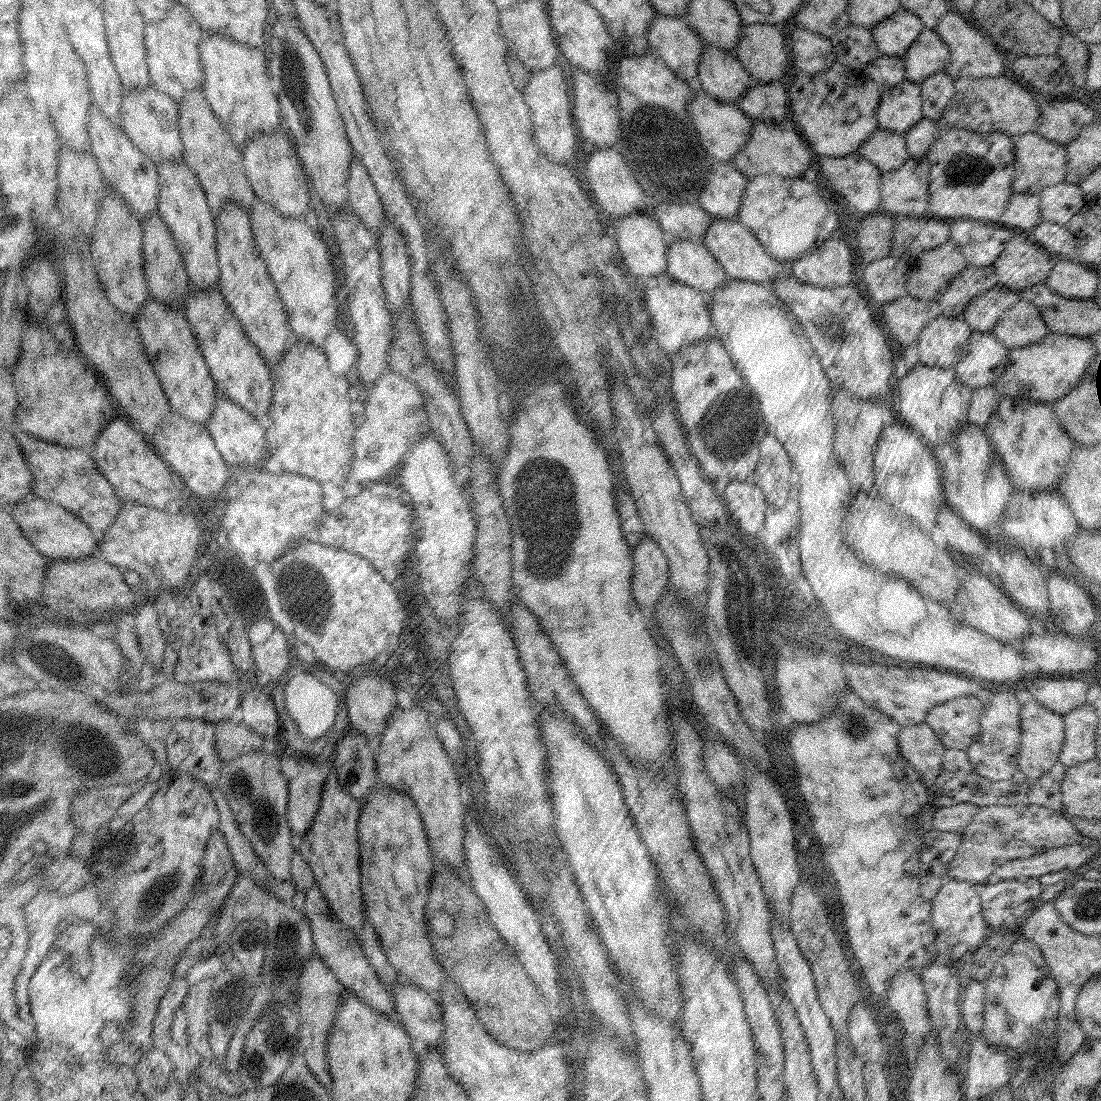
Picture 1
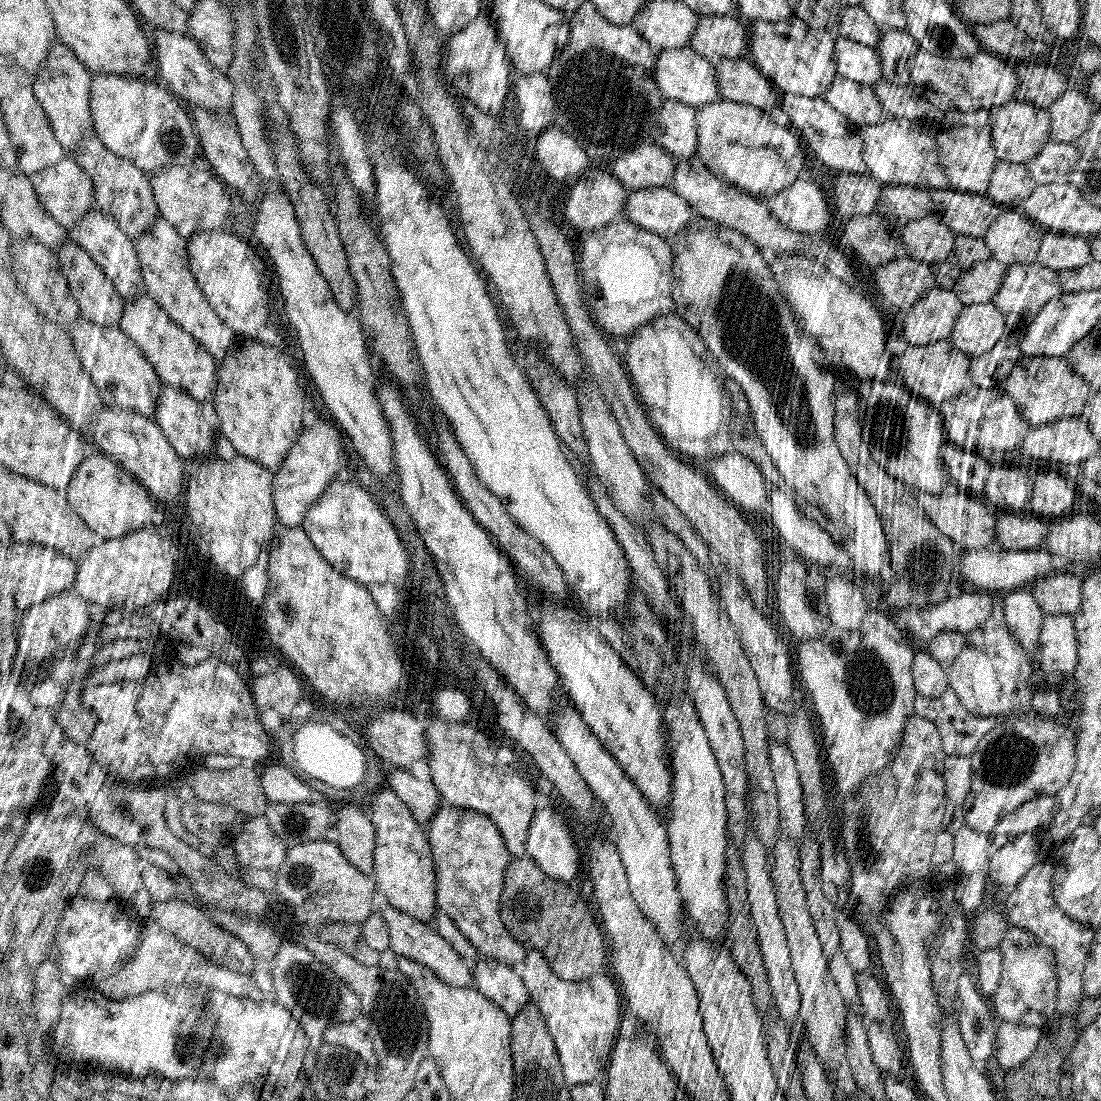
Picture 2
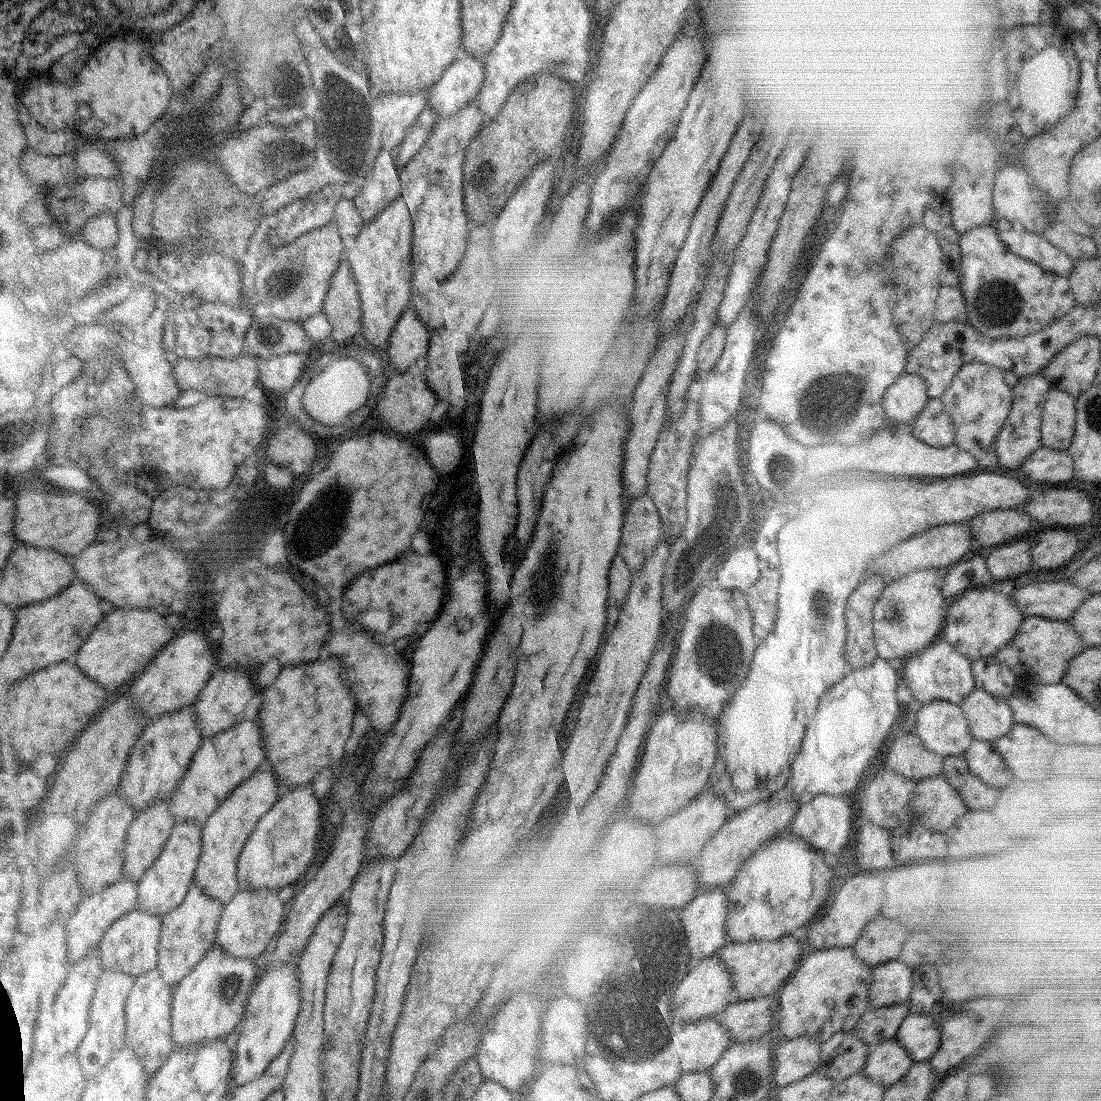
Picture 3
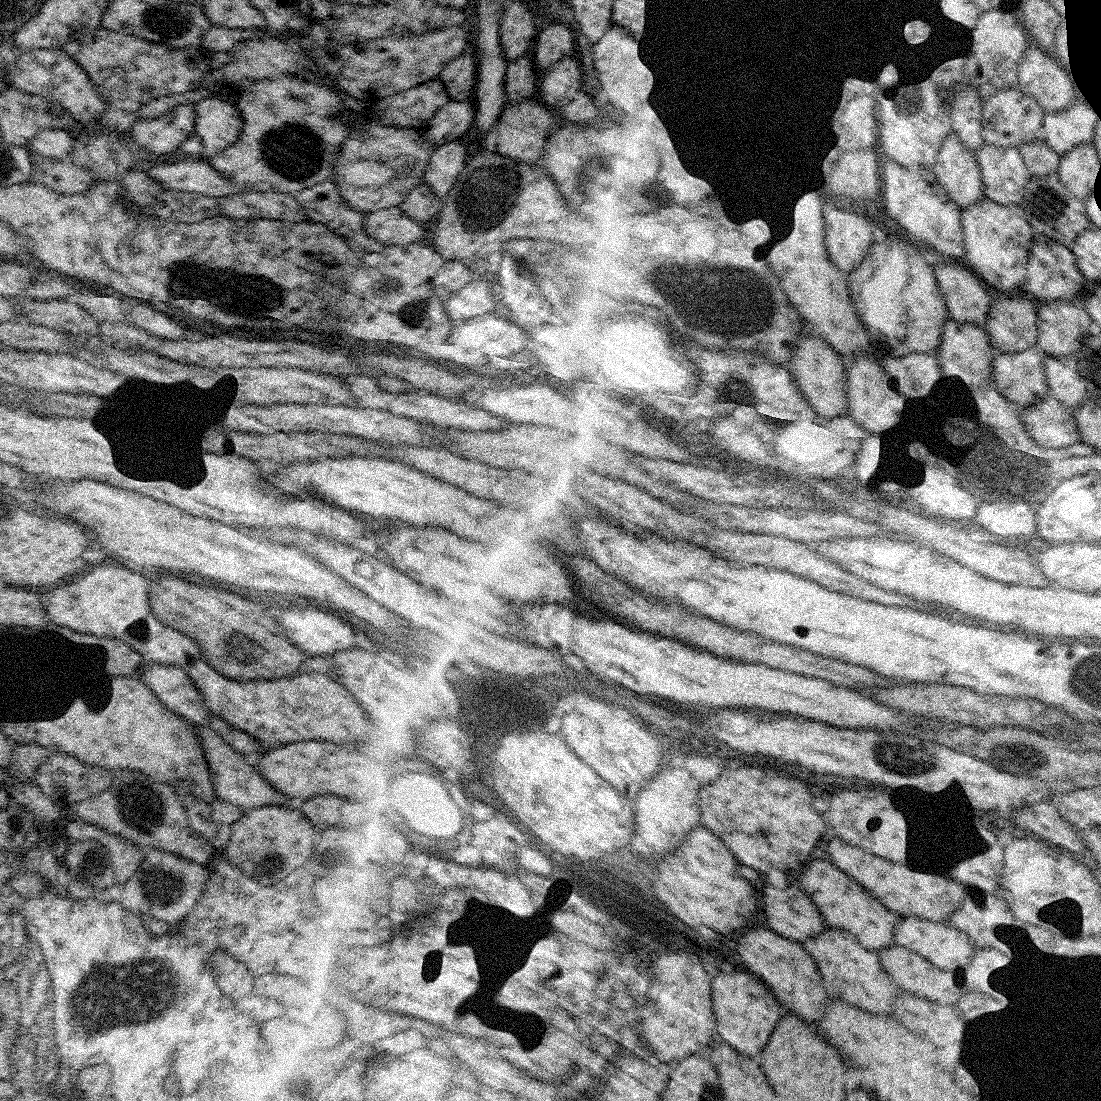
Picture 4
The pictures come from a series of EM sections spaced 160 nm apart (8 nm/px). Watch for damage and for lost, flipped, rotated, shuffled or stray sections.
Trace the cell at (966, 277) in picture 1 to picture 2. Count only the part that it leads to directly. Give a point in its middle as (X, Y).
(968, 250)

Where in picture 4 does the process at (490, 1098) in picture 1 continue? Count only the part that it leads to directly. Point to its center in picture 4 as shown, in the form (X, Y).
(109, 602)

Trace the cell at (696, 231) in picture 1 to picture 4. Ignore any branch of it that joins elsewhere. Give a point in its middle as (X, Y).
(873, 403)

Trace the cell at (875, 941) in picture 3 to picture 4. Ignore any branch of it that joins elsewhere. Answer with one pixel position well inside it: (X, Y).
(957, 171)

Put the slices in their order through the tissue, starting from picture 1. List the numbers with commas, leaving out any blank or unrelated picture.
1, 3, 2, 4

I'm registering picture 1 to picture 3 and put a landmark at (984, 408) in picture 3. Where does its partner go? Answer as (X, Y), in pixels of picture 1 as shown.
(997, 744)

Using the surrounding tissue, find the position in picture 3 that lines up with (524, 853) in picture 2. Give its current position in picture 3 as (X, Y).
(473, 247)

